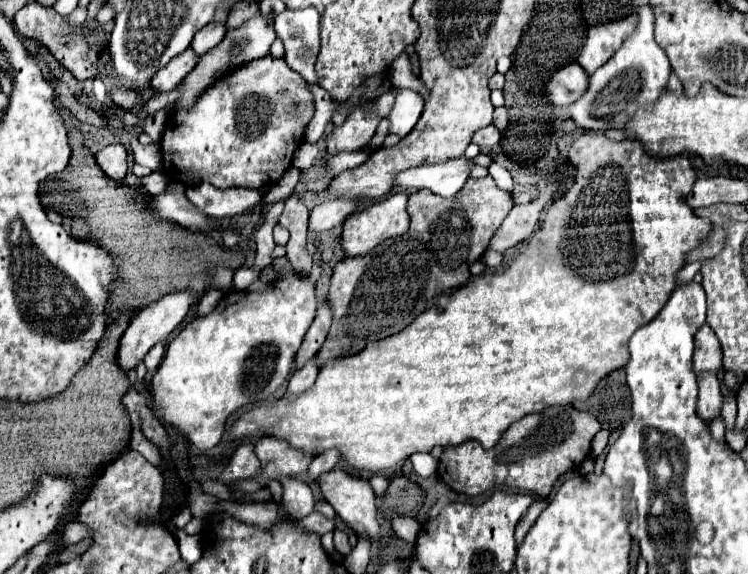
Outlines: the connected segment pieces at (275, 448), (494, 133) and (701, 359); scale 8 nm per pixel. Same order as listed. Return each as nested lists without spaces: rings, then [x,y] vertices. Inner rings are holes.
[[[262,437],[254,443],[254,453],[260,461],[260,473],[252,479],[256,479],[262,487],[268,485],[272,479],[282,479],[282,477],[298,477],[302,475],[308,465],[310,457],[300,453],[298,449],[292,449],[286,445],[286,441],[280,441],[276,437]]]
[[[494,125],[484,127],[484,129],[480,129],[480,131],[474,133],[474,143],[480,145],[481,151],[490,151],[500,140],[501,132]]]
[[[704,323],[696,337],[694,337],[694,371],[718,371],[722,367],[722,349],[720,341],[710,329],[708,323]]]

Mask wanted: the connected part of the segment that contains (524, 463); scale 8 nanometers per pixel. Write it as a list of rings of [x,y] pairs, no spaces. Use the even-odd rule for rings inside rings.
[[[572,405],[546,407],[540,413],[526,415],[512,423],[492,449],[484,449],[478,441],[446,447],[440,459],[438,475],[456,493],[480,495],[488,489],[506,485],[546,497],[560,475],[578,467],[590,455],[590,441],[598,431],[600,423],[588,411],[574,409]]]

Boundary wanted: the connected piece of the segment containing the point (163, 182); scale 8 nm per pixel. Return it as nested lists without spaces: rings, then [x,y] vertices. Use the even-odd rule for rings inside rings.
[[[154,171],[150,177],[142,179],[142,185],[150,195],[162,195],[166,191],[168,179],[166,179],[166,175],[162,171]]]

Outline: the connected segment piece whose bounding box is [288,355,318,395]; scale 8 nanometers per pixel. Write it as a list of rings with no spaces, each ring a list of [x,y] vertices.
[[[316,355],[298,371],[294,371],[290,383],[288,383],[288,393],[290,395],[298,395],[302,391],[306,391],[308,387],[314,385],[316,381],[316,375],[318,375],[318,365],[316,365]]]

